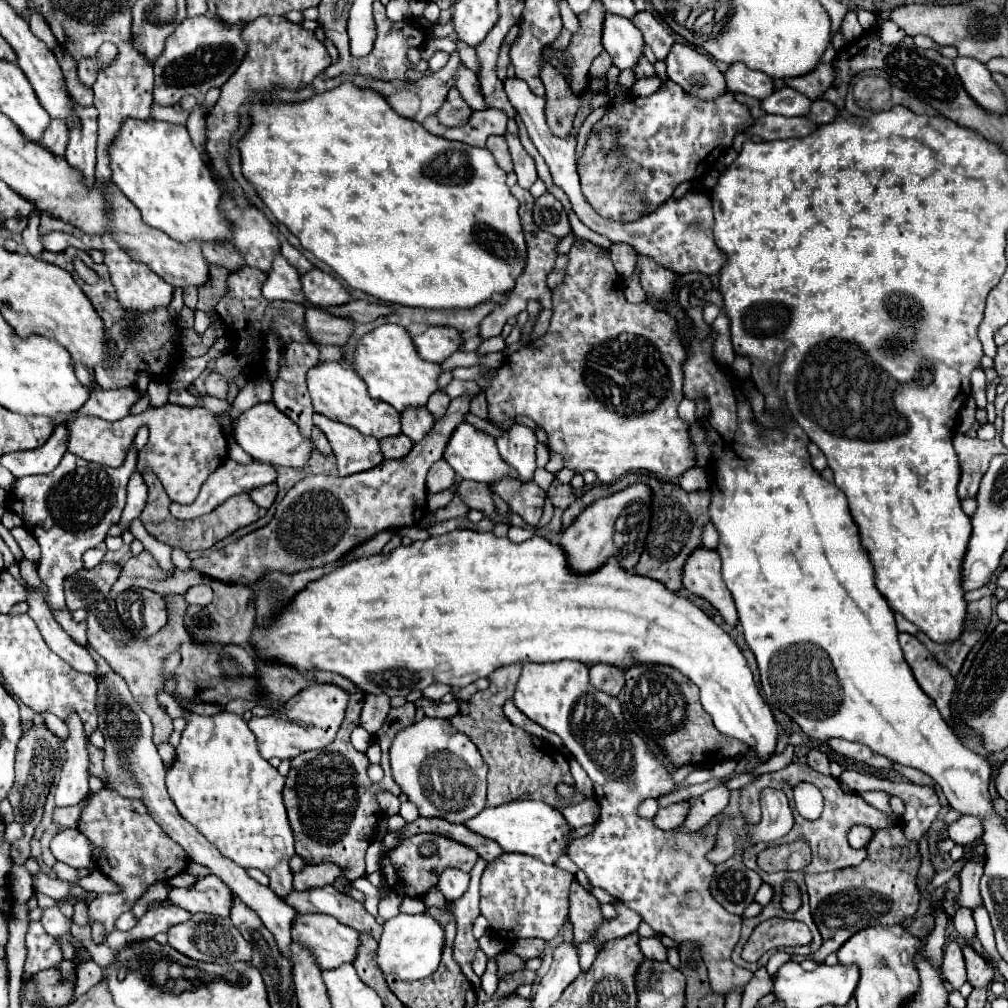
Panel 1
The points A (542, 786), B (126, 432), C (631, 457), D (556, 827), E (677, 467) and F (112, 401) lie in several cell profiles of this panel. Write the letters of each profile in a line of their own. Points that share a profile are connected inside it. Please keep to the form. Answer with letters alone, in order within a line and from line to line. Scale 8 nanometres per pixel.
A
B
C E
D
F

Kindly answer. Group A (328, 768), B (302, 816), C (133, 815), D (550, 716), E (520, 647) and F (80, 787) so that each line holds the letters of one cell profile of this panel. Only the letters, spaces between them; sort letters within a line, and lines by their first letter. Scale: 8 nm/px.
A B
C
D
E
F

